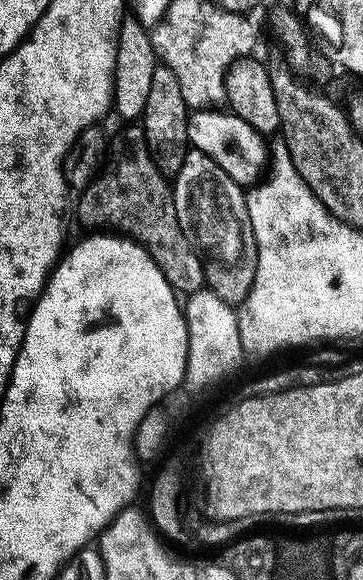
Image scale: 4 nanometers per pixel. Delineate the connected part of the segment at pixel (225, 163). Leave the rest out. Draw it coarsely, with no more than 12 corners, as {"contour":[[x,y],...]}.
{"contour":[[234,113],[188,114],[190,146],[258,184],[264,136]]}

